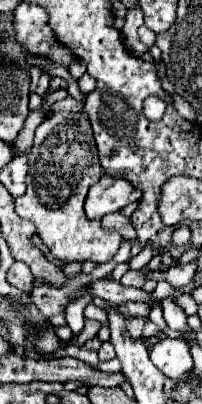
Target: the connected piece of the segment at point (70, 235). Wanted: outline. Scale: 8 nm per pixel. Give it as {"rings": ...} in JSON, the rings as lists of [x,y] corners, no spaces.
{"rings":[[[60,111],[36,129],[26,177],[28,187],[26,193],[16,199],[16,215],[34,223],[42,243],[62,263],[92,261],[100,265],[112,259],[120,247],[122,237],[118,233],[104,231],[100,221],[88,221],[84,215],[86,193],[100,175],[102,167],[98,163],[88,115],[82,111]]]}

